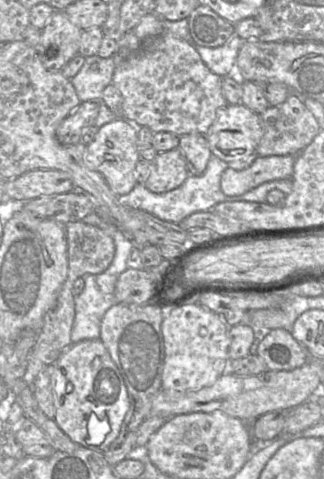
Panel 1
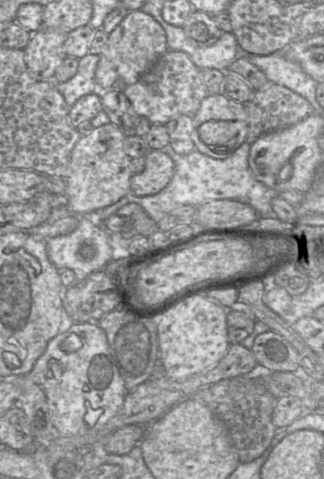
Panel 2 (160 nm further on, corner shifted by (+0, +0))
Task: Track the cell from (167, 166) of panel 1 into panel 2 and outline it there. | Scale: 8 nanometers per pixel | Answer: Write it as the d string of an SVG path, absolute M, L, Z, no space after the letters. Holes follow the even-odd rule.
M151 150L146 155L145 169L131 177L130 191L136 196L155 195L171 181L175 172L175 162L165 151Z

